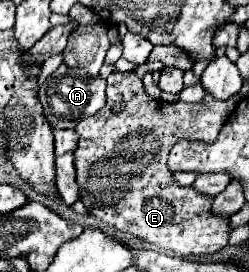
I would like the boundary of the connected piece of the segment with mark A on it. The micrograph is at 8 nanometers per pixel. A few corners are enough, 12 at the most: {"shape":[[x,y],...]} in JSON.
{"shape":[[60,66],[40,86],[52,128],[106,102],[106,80]]}

